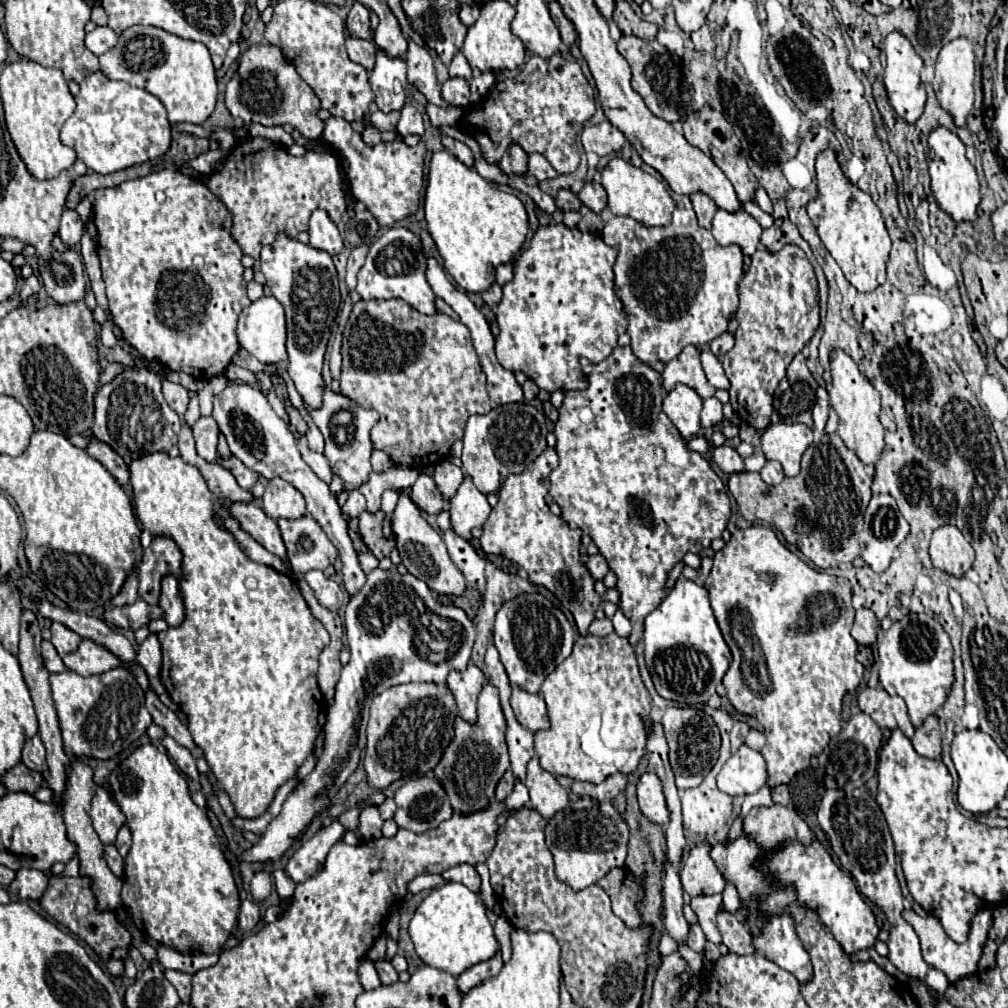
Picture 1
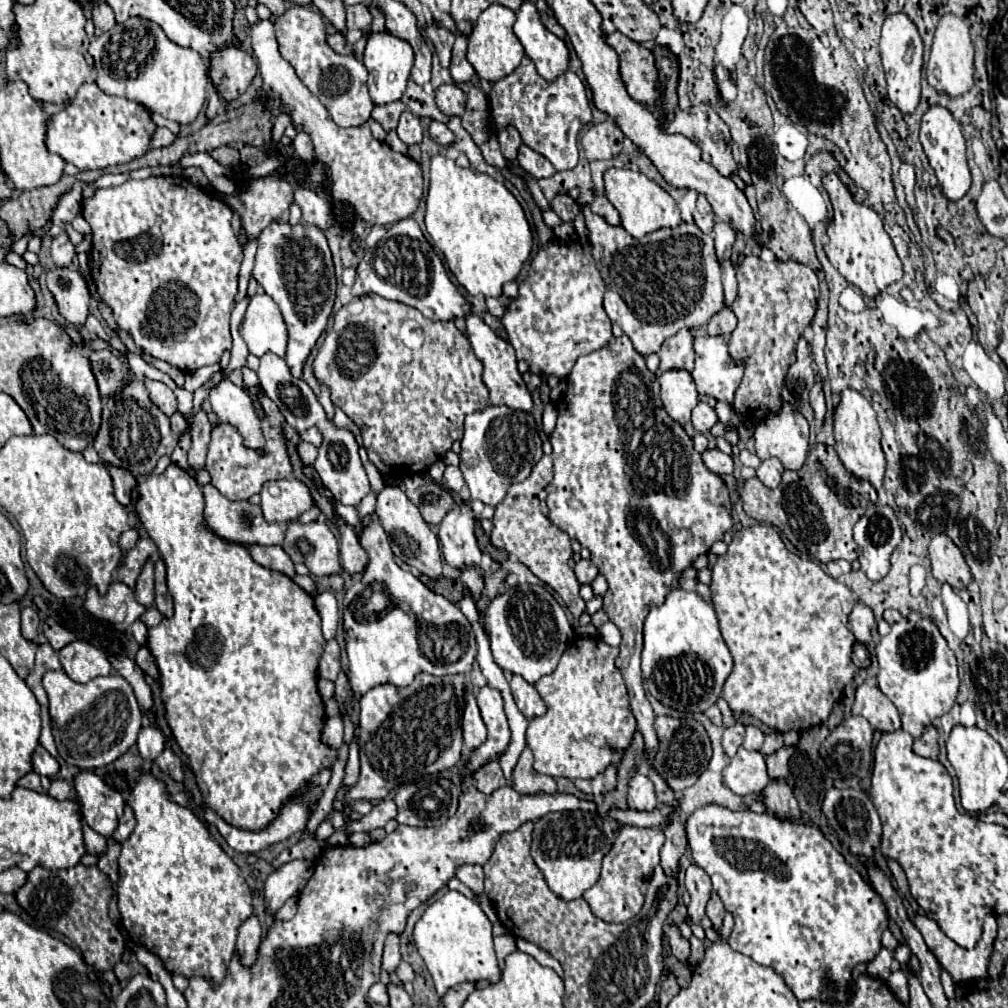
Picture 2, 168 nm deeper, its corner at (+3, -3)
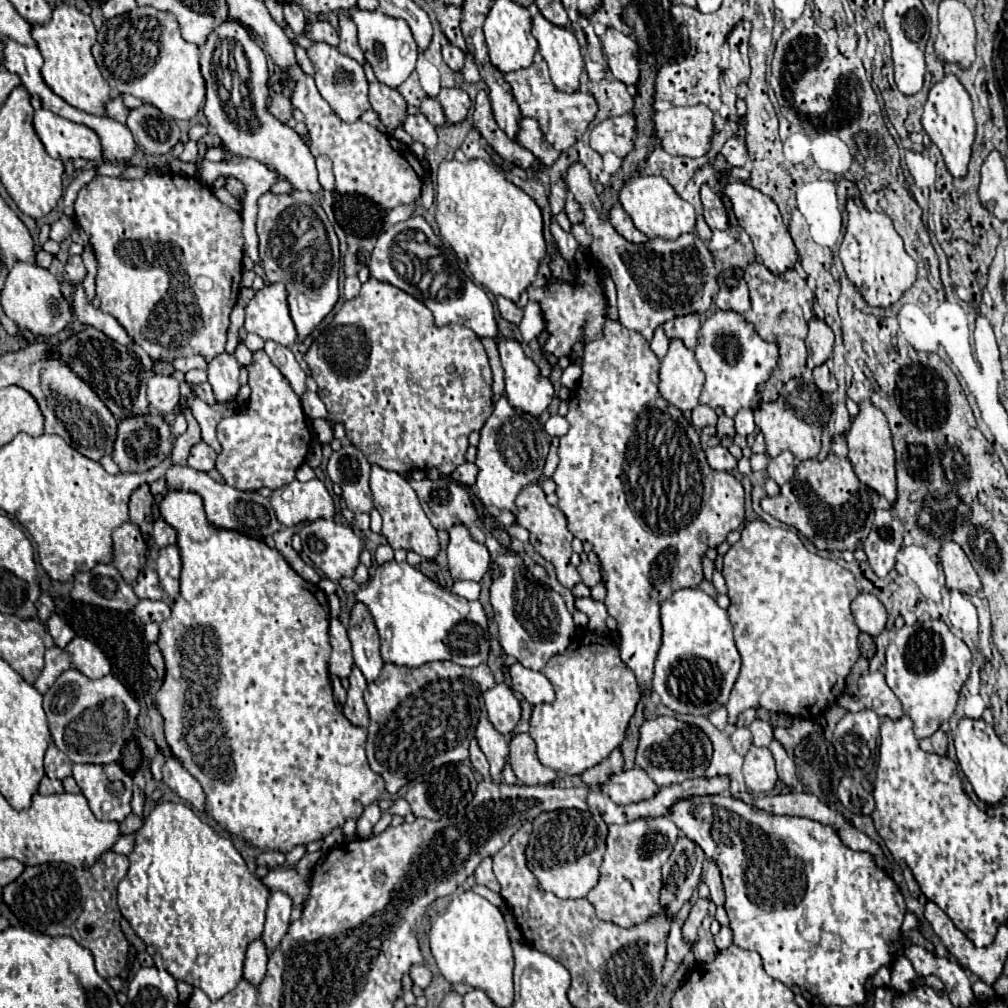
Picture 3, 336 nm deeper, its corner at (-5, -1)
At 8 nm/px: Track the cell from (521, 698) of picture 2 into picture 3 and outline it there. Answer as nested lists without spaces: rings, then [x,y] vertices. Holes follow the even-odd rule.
[[[516,662],[510,666],[510,676],[514,690],[518,690],[532,706],[554,702],[554,688],[542,672],[528,670]]]

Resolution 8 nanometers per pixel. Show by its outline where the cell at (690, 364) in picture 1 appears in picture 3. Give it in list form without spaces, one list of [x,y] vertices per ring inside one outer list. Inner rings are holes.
[[[694,314],[692,316],[682,316],[682,318],[666,322],[662,328],[664,328],[668,338],[680,338],[684,342],[684,346],[694,350],[696,334],[700,330],[700,318],[694,316]]]

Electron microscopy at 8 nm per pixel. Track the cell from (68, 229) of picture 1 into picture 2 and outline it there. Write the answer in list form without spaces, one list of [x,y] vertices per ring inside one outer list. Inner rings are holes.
[[[62,232],[60,236],[56,236],[52,240],[52,260],[56,266],[70,266],[72,264],[72,258],[76,256],[76,250],[72,246],[72,242],[68,240],[68,236]]]

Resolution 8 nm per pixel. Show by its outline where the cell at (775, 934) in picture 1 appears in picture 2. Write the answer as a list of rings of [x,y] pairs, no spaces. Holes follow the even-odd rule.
[[[706,804],[698,810],[694,810],[686,818],[686,836],[688,836],[688,848],[692,852],[694,862],[712,878],[712,886],[718,892],[718,896],[724,902],[724,908],[734,916],[734,928],[730,934],[730,948],[750,956],[762,966],[770,966],[776,974],[780,974],[786,982],[786,986],[794,992],[798,1000],[820,1000],[820,1002],[832,1002],[832,1004],[844,1004],[848,1000],[848,984],[852,976],[852,968],[860,962],[870,962],[882,948],[882,932],[888,928],[888,910],[880,896],[874,892],[874,888],[860,876],[856,868],[852,868],[844,856],[830,844],[830,840],[824,838],[824,834],[816,826],[804,826],[804,824],[790,824],[788,820],[780,820],[768,812],[756,814],[752,810],[730,810],[718,804]]]

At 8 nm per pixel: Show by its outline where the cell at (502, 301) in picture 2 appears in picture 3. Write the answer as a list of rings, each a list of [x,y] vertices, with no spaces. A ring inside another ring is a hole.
[[[502,296],[496,298],[496,304],[498,304],[498,310],[500,310],[500,316],[502,316],[502,318],[506,318],[506,320],[512,322],[512,324],[520,324],[522,314],[524,314],[522,308],[518,308],[512,300],[502,298]]]

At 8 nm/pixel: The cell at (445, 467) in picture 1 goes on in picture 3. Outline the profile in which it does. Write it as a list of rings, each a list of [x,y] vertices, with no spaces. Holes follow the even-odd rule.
[[[464,462],[462,466],[458,466],[458,468],[450,474],[450,478],[452,478],[454,482],[462,484],[462,486],[472,486],[472,484],[476,482],[476,472],[478,472],[478,468],[476,468],[474,464]]]

